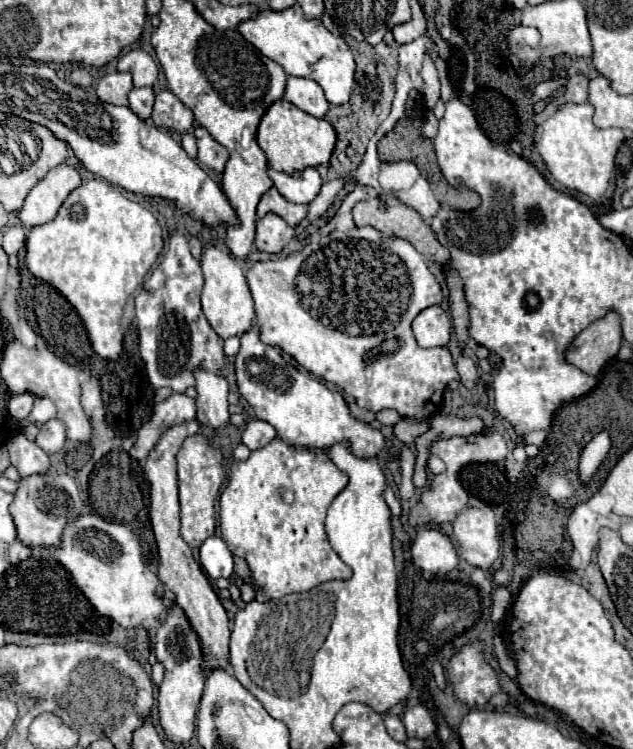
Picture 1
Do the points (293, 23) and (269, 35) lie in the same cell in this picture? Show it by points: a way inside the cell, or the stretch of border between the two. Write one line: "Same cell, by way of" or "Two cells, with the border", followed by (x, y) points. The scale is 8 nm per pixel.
Same cell, by way of (286, 34)

